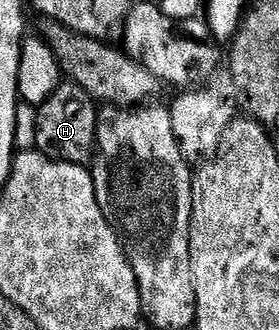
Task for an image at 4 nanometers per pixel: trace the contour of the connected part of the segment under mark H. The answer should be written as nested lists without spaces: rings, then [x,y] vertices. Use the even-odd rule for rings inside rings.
[[[63,80],[61,85],[48,95],[43,105],[37,106],[38,118],[34,121],[33,148],[53,161],[73,165],[86,165],[93,158],[98,143],[98,115],[100,109],[93,97],[87,95],[84,87],[73,81]]]

